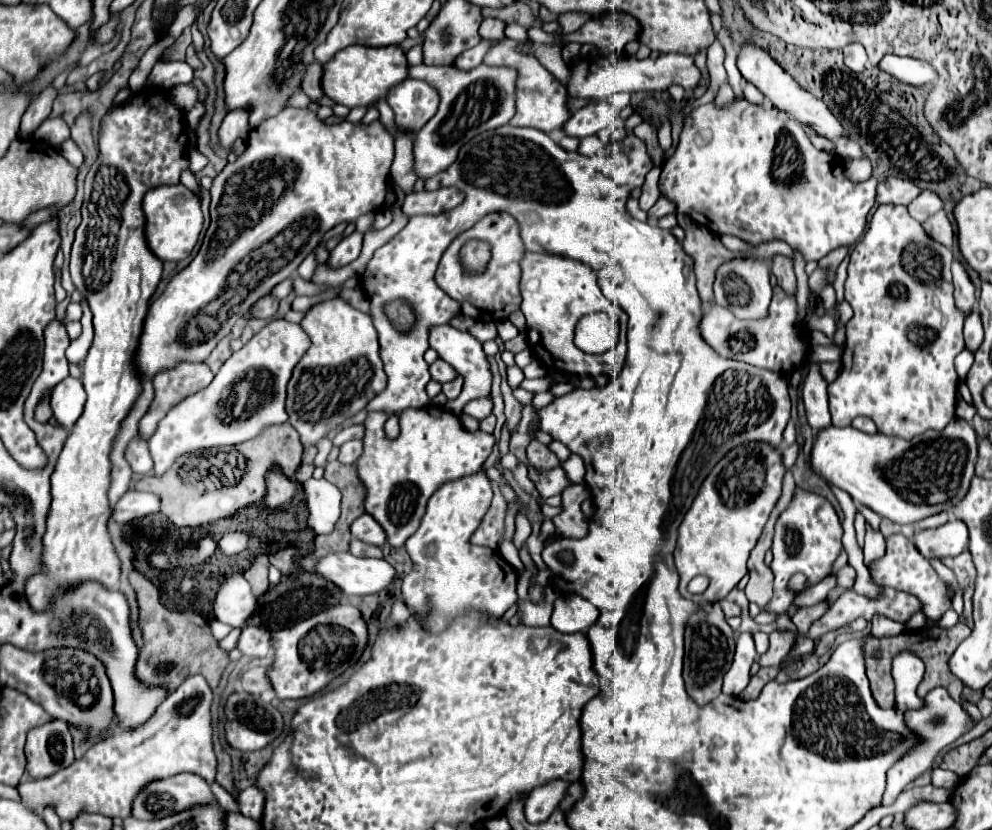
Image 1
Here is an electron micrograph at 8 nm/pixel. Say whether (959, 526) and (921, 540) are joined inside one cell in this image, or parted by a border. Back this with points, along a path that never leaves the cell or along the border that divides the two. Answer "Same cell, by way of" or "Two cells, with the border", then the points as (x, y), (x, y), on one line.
Same cell, by way of (940, 541)

